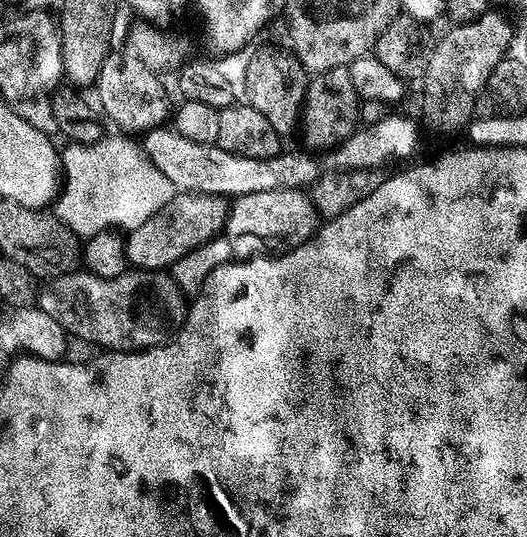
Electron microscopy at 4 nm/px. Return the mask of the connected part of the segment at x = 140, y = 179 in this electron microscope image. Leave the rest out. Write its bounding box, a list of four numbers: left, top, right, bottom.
[53,133,177,239]

